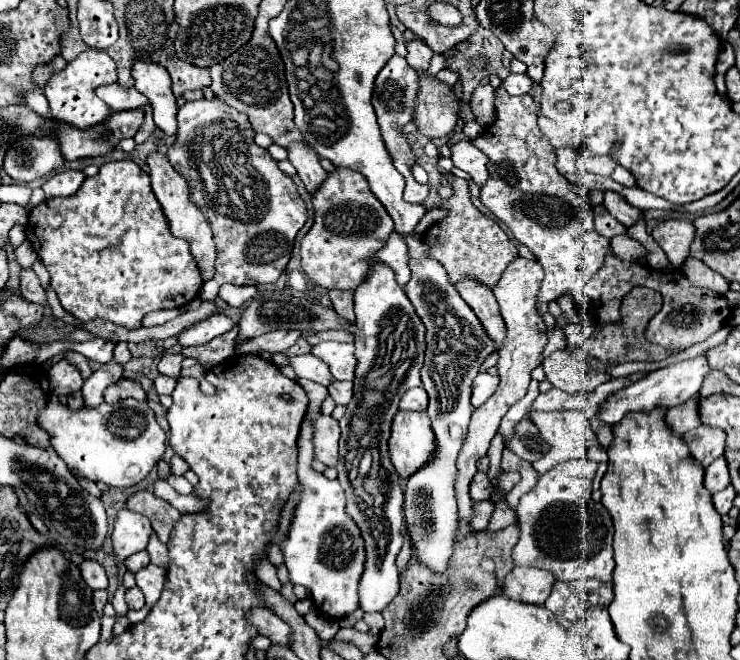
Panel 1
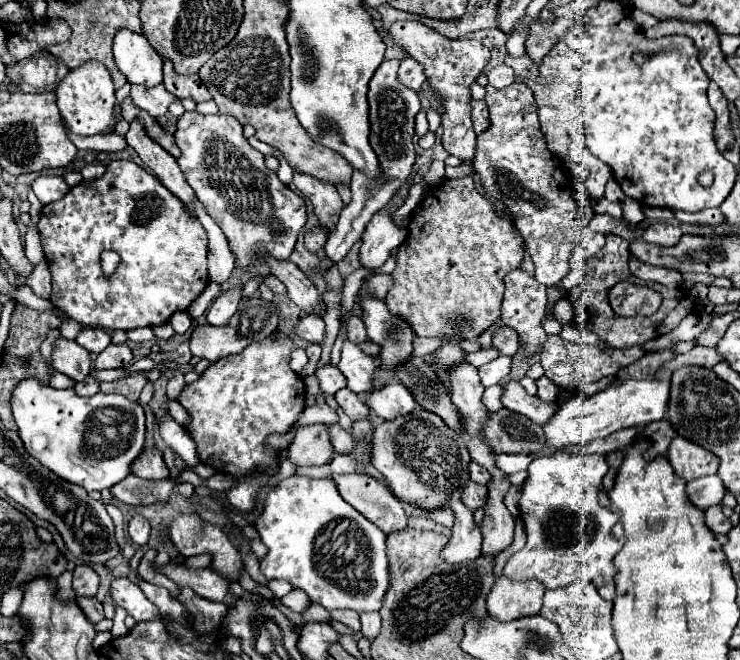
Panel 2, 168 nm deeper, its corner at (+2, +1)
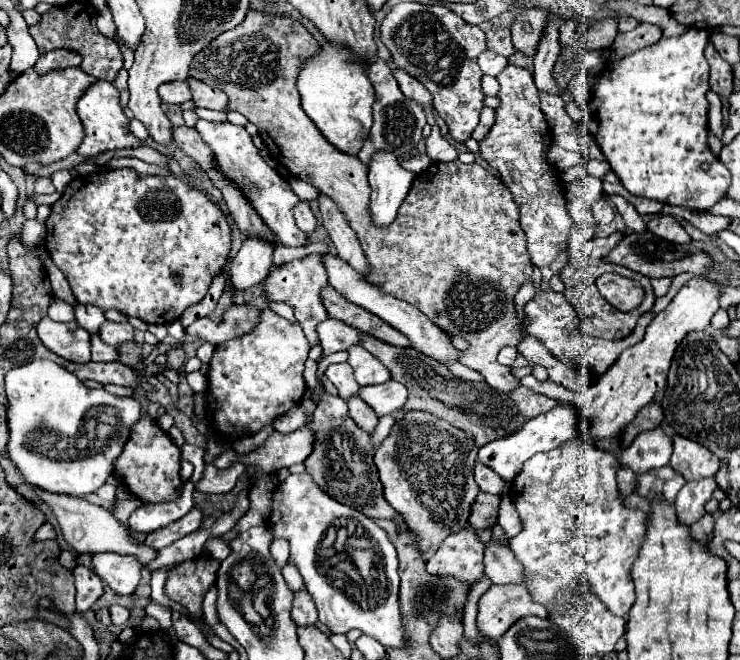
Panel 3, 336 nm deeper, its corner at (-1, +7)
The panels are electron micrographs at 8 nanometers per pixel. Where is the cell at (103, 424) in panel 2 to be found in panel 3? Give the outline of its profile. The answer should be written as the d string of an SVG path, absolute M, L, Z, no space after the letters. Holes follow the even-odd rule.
M48 359L8 371L6 397L10 459L28 483L52 493L88 495L102 487L128 443L132 425L142 417L138 399L88 389L76 375Z

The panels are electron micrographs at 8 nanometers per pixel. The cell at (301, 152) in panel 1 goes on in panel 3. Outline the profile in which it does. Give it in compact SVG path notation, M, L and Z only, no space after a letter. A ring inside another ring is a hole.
M320 193L318 195L318 205L320 205L324 227L326 227L330 239L332 239L336 251L338 251L338 257L342 261L346 261L352 269L356 269L360 273L366 273L368 271L368 261L362 253L362 247L356 239L356 233L348 225L346 217L342 215L342 211L334 203L334 199Z

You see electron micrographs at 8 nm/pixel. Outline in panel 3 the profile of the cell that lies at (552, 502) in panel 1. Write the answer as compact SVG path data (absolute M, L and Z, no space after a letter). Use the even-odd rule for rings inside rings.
M580 437L580 439L574 439L574 441L562 443L560 447L552 449L552 451L538 453L538 455L534 455L534 457L530 457L530 459L524 463L524 469L520 471L520 475L512 481L512 487L510 487L510 493L508 493L508 495L510 495L510 499L514 501L514 505L516 505L518 513L520 513L520 519L522 519L522 525L524 525L524 527L522 527L522 531L520 531L516 537L510 539L510 549L514 551L516 559L518 559L518 561L522 563L522 567L524 567L524 585L526 585L526 589L530 591L532 599L534 599L536 603L542 603L548 611L550 611L550 609L564 609L562 601L568 597L568 593L570 593L572 589L582 589L582 591L586 591L586 593L596 593L596 595L602 599L602 603L604 603L614 615L618 615L618 617L624 617L624 615L628 613L628 609L632 607L634 599L636 599L636 595L634 595L634 583L632 583L628 571L630 571L630 567L632 567L632 559L636 557L636 551L640 549L640 539L644 537L644 513L642 513L640 509L630 511L630 509L626 509L626 507L622 505L622 495L620 495L620 491L618 491L618 487L616 487L616 477L614 477L614 475L616 475L616 469L618 469L618 459L616 459L616 455L612 455L610 451L606 451L606 449L602 449L602 447L590 445L590 443L586 443L586 441Z

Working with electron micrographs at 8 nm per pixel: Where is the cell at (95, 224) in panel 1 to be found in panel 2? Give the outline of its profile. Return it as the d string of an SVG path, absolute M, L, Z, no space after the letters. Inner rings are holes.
M111 161L103 177L81 181L71 187L63 199L45 205L41 211L39 231L45 261L53 279L51 301L81 325L125 331L149 325L155 327L167 323L173 313L187 311L209 283L205 229L189 209L173 197L173 193L163 189L157 177L133 161ZM103 251L115 251L121 257L113 275L105 275L101 269Z

